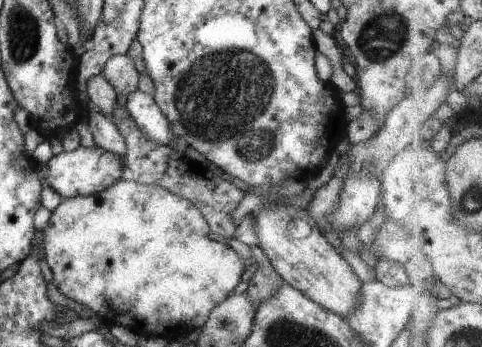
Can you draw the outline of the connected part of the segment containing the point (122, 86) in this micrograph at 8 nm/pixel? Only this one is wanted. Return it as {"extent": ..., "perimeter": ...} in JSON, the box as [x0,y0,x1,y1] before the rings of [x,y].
{"extent":[100,54,138,96],"perimeter":[[[126,54],[110,56],[100,73],[110,82],[116,94],[127,96],[138,83],[138,72],[133,65],[133,59]]]}

